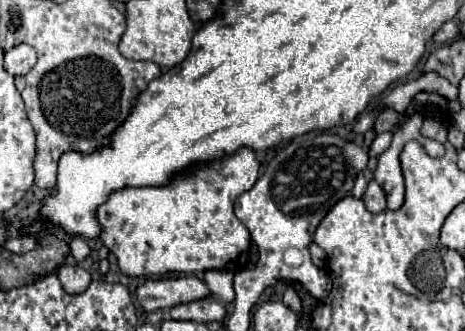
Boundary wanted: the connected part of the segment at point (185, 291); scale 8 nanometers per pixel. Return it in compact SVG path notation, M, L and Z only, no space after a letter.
M183 276L183 278L163 278L163 280L145 280L137 288L137 302L147 312L173 308L177 304L193 302L199 298L209 296L209 288L203 280L195 276Z

